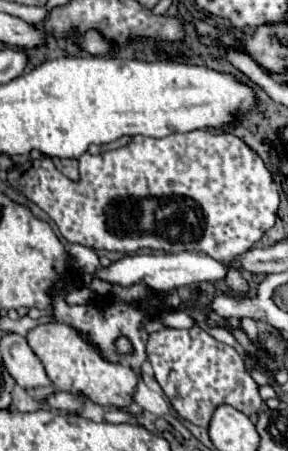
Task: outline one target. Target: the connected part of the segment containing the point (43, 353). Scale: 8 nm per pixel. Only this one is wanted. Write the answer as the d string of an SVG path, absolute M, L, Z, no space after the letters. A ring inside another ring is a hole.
M50 321L50 323L42 323L42 325L36 325L34 329L30 329L26 339L28 339L28 345L32 347L32 351L36 353L36 357L42 361L46 375L56 389L78 393L78 395L90 399L92 403L114 405L118 409L124 409L132 403L132 395L136 389L134 371L126 365L120 365L120 363L116 365L116 363L104 361L100 357L100 353L96 351L96 347L90 345L88 341L84 341L76 329L72 329L64 323Z

